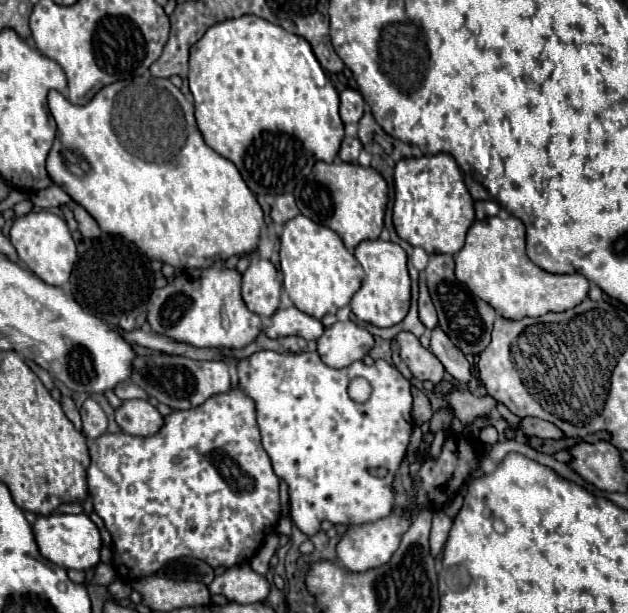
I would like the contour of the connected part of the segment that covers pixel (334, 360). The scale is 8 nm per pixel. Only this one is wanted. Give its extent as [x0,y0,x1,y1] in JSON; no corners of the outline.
[317,321,375,369]

